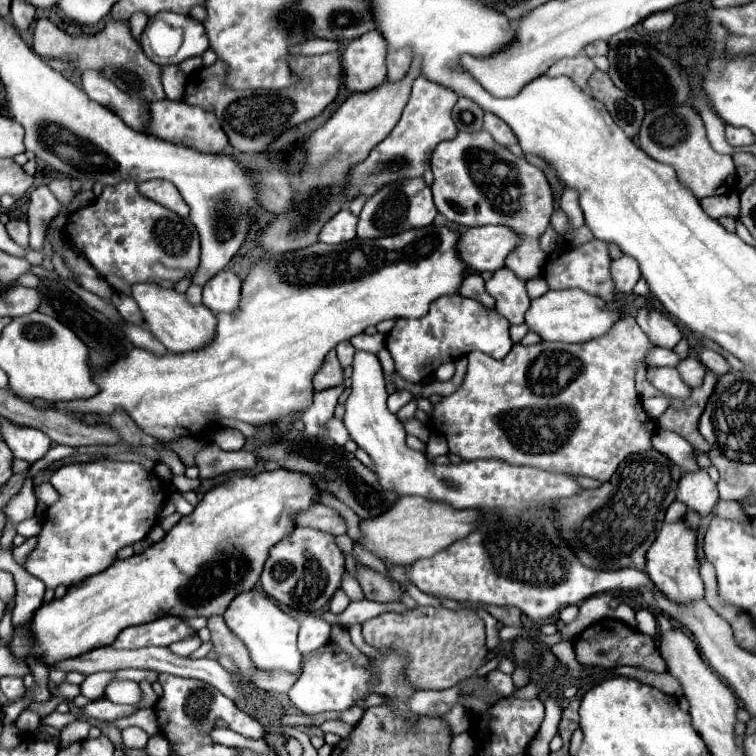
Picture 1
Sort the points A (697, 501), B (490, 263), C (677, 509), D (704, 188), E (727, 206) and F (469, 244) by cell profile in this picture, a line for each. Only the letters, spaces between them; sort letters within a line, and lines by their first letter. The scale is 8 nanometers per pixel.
A
B F
C
D
E

